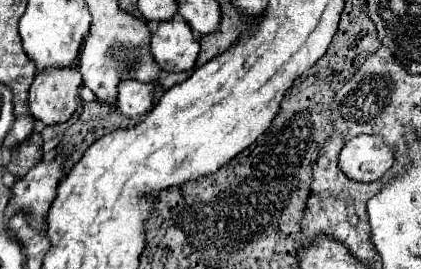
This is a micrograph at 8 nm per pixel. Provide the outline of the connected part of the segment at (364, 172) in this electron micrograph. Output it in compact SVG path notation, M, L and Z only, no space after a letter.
M380 135L354 137L340 151L340 169L346 173L346 177L362 183L382 179L392 163L394 153Z

